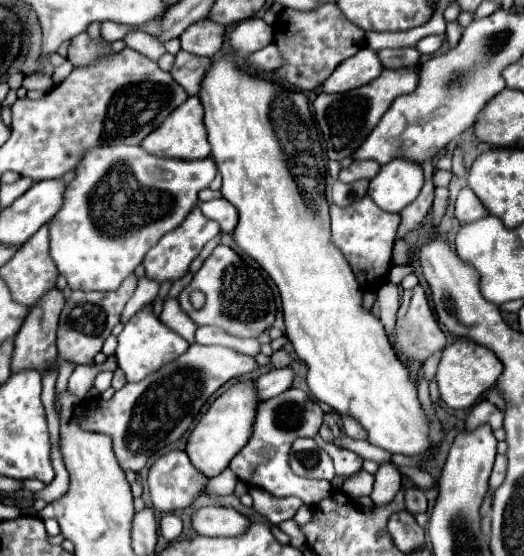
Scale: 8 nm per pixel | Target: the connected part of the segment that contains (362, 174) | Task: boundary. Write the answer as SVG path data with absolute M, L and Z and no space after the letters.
M354 160L348 168L344 168L338 176L340 182L356 182L360 178L372 180L380 171L380 165L374 160Z

